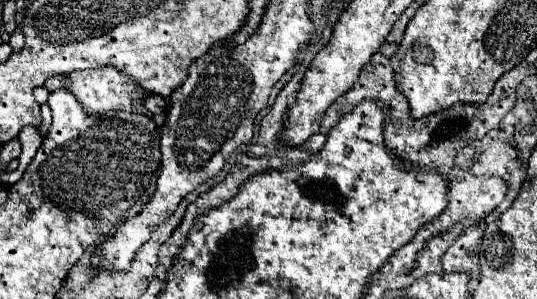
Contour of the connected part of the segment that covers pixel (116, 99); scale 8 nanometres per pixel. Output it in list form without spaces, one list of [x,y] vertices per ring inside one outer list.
[[[106,68],[106,70],[80,70],[80,72],[72,72],[70,74],[70,84],[66,84],[62,80],[64,76],[52,76],[44,86],[48,90],[58,90],[58,88],[66,88],[72,90],[72,94],[76,94],[78,102],[92,114],[104,114],[104,112],[112,112],[112,110],[126,110],[126,112],[144,112],[142,100],[148,96],[142,90],[136,90],[136,86],[132,86],[132,82],[128,82],[128,78],[124,78],[120,72]]]

